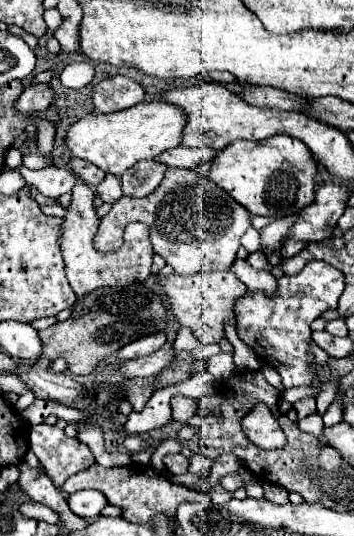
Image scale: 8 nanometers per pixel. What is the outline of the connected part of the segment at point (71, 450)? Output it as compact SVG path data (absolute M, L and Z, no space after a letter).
M37 424L29 432L29 448L39 458L53 482L65 482L69 476L89 468L93 454L87 444L69 438L57 426Z

